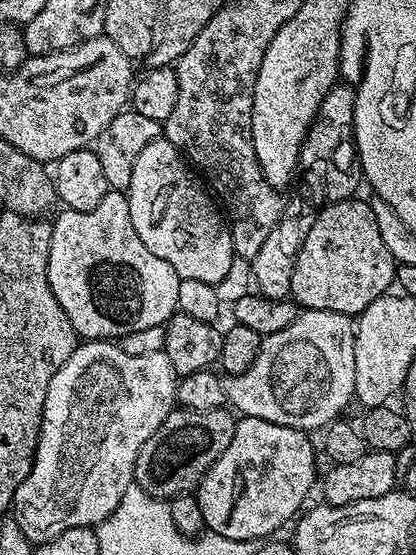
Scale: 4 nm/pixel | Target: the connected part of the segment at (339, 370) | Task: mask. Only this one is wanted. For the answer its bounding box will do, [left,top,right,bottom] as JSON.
[227,308,354,429]

